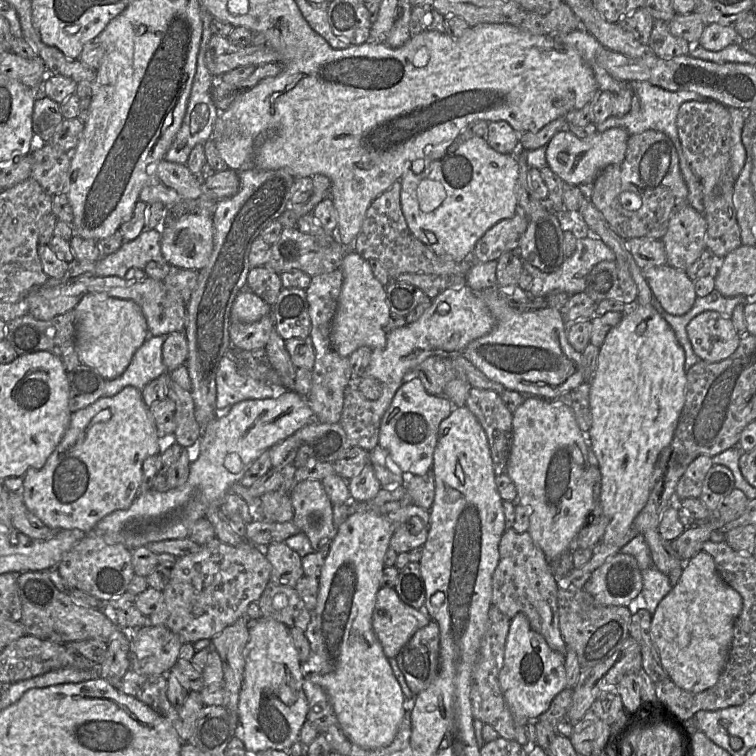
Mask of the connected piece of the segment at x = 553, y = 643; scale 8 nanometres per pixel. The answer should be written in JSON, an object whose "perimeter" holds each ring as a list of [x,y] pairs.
{"perimeter":[[[507,529],[499,543],[499,563],[492,577],[492,605],[510,619],[520,612],[524,613],[531,628],[544,637],[550,648],[565,655],[567,645],[559,626],[558,591],[559,579],[553,574],[545,554],[535,544],[530,533],[517,533],[514,529]]]}

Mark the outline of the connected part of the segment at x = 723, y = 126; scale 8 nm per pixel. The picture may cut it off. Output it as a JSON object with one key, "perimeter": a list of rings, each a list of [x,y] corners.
{"perimeter":[[[714,100],[686,101],[679,108],[676,125],[684,156],[702,186],[702,214],[707,223],[707,250],[723,259],[728,253],[742,246],[733,202],[736,179],[732,176],[730,166],[731,116],[728,107]]]}

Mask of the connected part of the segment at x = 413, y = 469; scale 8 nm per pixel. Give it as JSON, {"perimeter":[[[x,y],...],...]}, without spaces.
{"perimeter":[[[416,372],[406,376],[408,380],[399,387],[382,417],[378,445],[406,477],[423,476],[432,469],[439,425],[452,413],[454,407],[444,395],[428,394]]]}

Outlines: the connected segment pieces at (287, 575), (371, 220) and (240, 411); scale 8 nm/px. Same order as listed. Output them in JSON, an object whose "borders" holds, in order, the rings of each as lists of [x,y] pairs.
{"borders":[[[[285,542],[271,543],[262,547],[271,564],[270,582],[295,588],[298,580],[304,575],[301,557]]],[[[395,181],[384,193],[376,198],[365,214],[361,229],[349,250],[354,250],[366,260],[377,259],[385,267],[390,280],[396,280],[397,276],[403,273],[421,273],[435,275],[456,275],[466,276],[474,263],[465,261],[455,262],[449,255],[438,256],[420,240],[418,240],[409,230],[405,217],[401,209],[401,181]]],[[[280,389],[276,397],[243,400],[234,404],[225,416],[211,421],[193,446],[190,446],[197,451],[197,458],[190,463],[188,479],[182,486],[165,492],[151,489],[140,491],[128,509],[116,510],[105,516],[97,523],[92,533],[101,535],[107,542],[121,543],[130,550],[147,546],[151,542],[187,538],[193,524],[205,518],[207,508],[211,504],[219,504],[229,493],[230,487],[240,481],[264,451],[270,450],[313,420],[314,412],[307,396],[302,396],[294,390]]]]}

